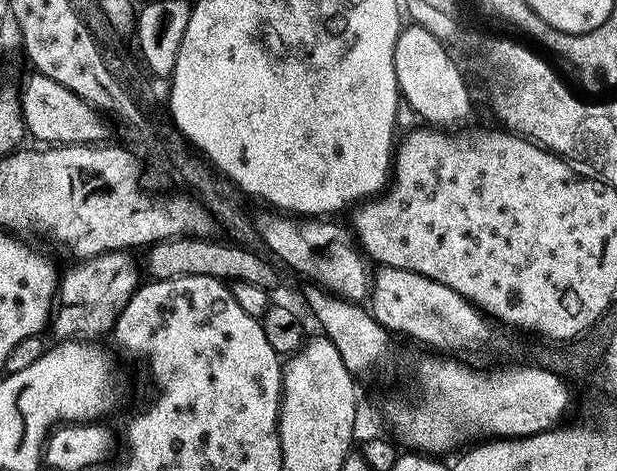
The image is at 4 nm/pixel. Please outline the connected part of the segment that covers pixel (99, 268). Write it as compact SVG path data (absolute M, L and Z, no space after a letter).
M113 251L95 259L87 259L77 264L75 271L70 271L60 279L60 303L66 308L57 312L52 323L55 340L58 341L98 341L101 335L109 336L115 323L121 317L128 301L137 293L140 286L138 267L134 264L133 254Z

